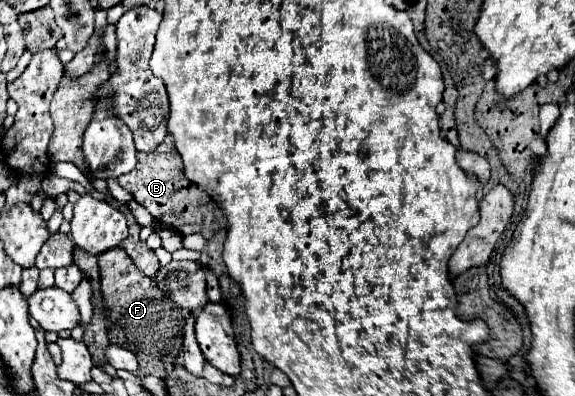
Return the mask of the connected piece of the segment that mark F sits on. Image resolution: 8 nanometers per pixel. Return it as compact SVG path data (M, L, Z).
M109 249L99 255L99 271L101 271L101 293L105 307L109 311L109 341L113 345L131 349L139 359L139 369L133 373L137 377L153 375L157 379L165 379L171 365L177 363L181 345L183 345L183 313L179 307L159 291L153 279L145 277L131 257L121 249Z

